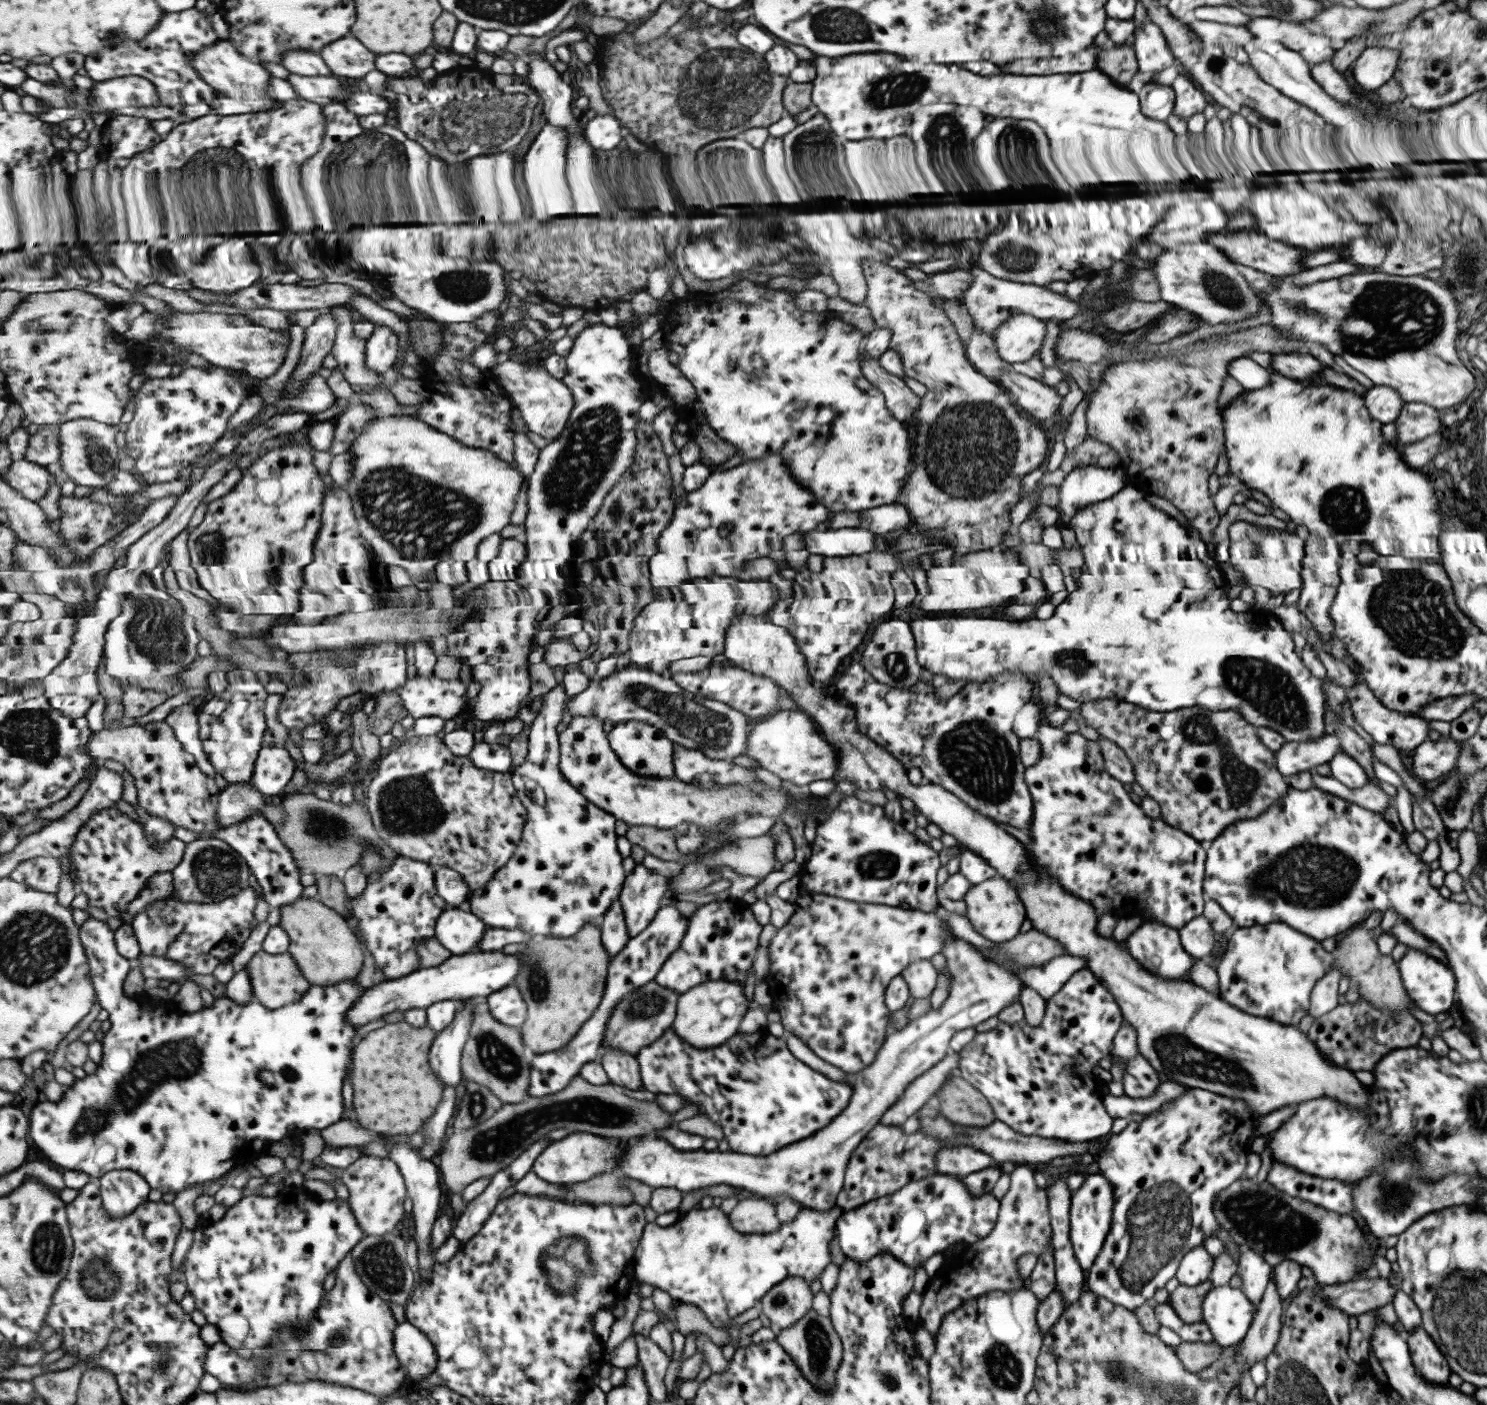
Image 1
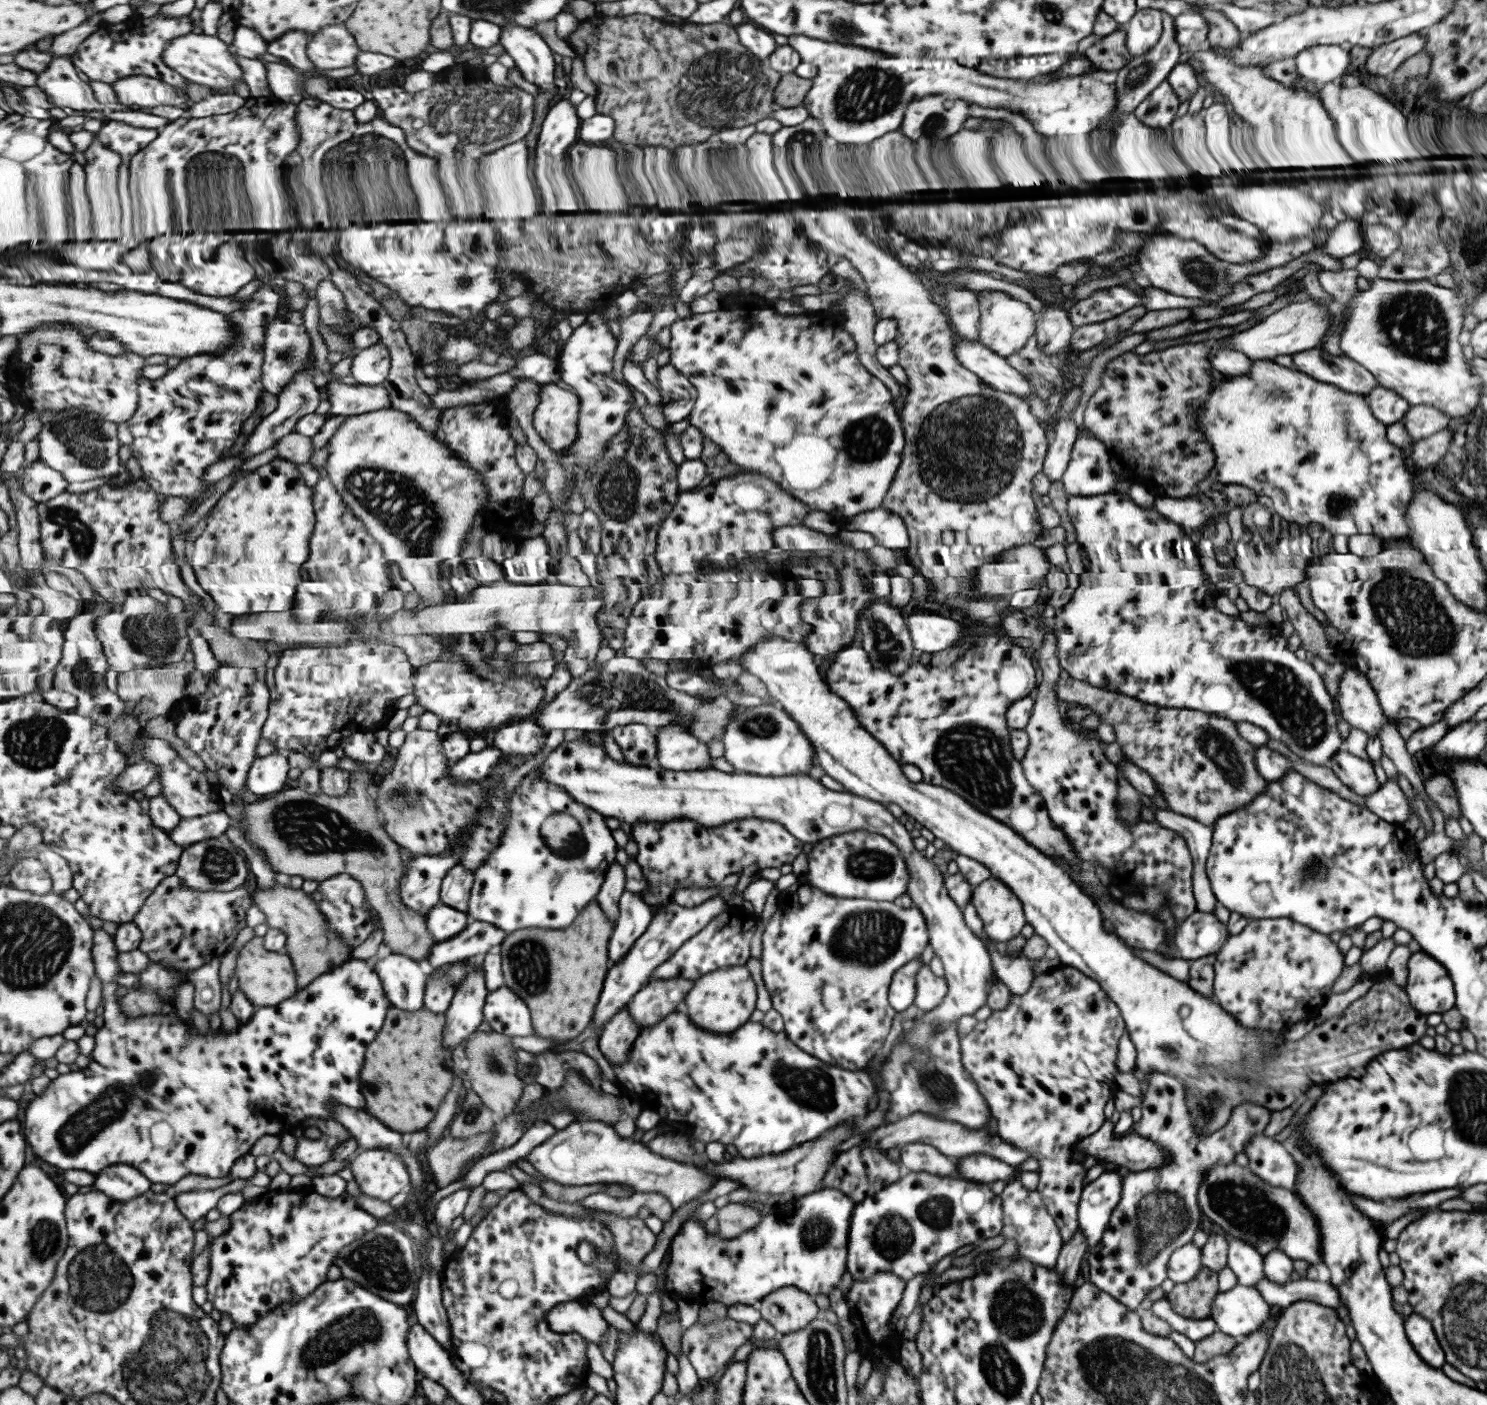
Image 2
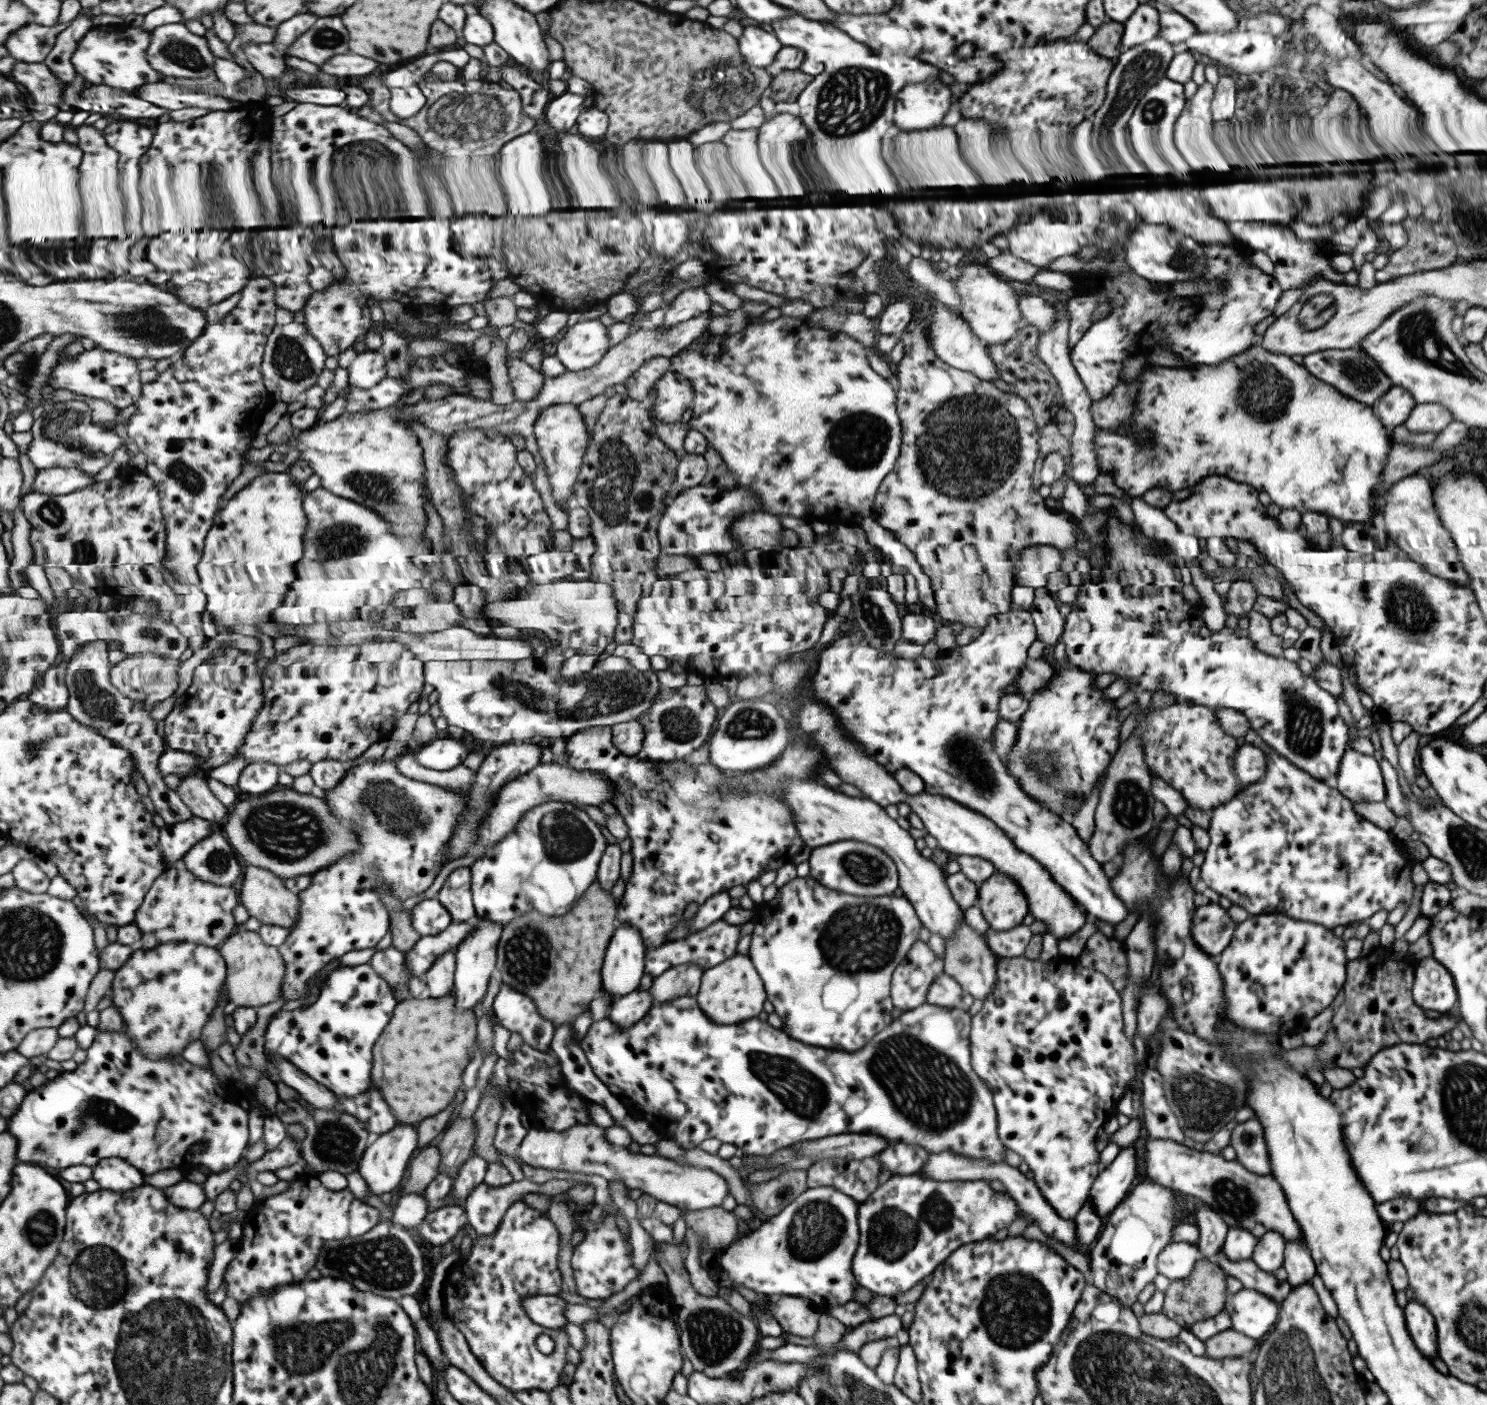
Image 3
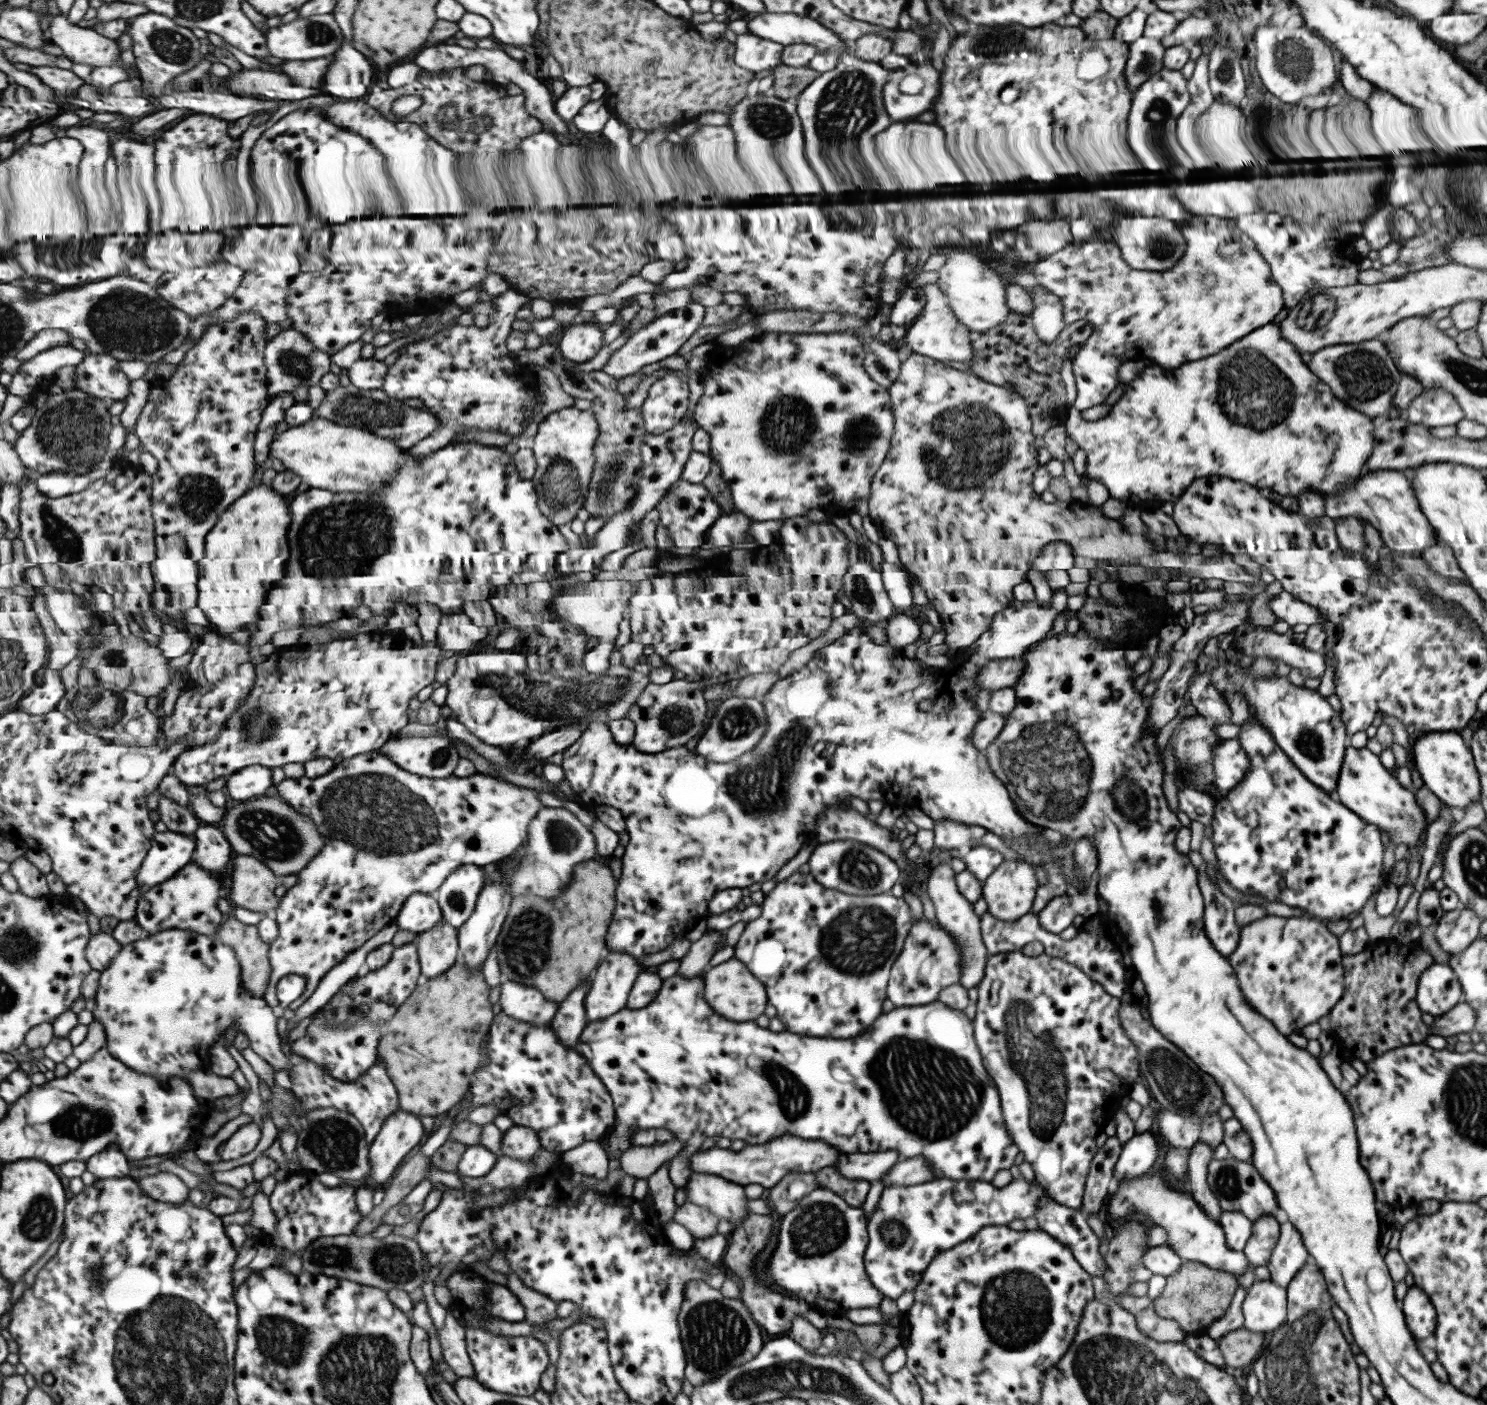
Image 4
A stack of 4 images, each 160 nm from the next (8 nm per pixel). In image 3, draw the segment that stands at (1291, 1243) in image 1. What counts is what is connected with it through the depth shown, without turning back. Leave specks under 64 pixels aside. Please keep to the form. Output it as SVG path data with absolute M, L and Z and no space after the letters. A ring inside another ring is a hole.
M1149 1138L1144 1144L1143 1159L1145 1174L1150 1181L1198 1198L1201 1204L1209 1206L1228 1228L1243 1228L1255 1238L1267 1230L1277 1231L1284 1241L1295 1239L1302 1243L1301 1229L1289 1211L1281 1187L1272 1176L1253 1174L1234 1160L1227 1161L1220 1155L1198 1152L1167 1139Z

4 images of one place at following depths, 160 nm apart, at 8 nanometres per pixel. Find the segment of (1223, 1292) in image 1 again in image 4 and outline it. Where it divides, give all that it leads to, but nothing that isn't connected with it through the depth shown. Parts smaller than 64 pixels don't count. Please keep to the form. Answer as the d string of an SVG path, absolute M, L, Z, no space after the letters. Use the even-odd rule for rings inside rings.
M1255 1280L1241 1303L1242 1327L1256 1333L1271 1332L1284 1323L1286 1291L1268 1280Z

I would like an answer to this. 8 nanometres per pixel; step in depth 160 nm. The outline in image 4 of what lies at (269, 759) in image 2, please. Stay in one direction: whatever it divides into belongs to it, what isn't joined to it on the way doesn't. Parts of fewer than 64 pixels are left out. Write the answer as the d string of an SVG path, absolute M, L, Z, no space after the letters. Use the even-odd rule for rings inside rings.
M263 765L243 768L227 778L224 791L230 803L249 801L272 793L272 768Z

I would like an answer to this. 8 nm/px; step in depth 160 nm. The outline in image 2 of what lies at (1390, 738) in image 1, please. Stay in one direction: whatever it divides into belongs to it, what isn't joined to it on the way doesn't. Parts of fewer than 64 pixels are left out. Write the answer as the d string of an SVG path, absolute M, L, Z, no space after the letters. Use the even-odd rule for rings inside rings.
M1345 670L1341 674L1337 687L1337 703L1342 719L1353 728L1363 730L1368 737L1377 736L1385 723L1392 722L1383 715L1373 688L1359 672Z

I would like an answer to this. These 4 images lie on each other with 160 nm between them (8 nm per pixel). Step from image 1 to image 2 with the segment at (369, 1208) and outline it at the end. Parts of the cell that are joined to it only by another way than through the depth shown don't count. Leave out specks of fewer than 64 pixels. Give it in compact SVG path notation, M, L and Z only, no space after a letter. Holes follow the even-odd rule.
M391 1149L359 1152L349 1165L361 1192L389 1202L411 1184L407 1166Z

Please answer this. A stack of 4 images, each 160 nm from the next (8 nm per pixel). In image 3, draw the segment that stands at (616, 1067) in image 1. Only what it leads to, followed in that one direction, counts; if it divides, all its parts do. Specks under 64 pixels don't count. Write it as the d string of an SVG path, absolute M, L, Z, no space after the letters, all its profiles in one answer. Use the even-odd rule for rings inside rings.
M635 989L623 997L614 999L607 1010L605 1018L619 1028L629 1028L645 1016L651 1005L651 993L647 989Z

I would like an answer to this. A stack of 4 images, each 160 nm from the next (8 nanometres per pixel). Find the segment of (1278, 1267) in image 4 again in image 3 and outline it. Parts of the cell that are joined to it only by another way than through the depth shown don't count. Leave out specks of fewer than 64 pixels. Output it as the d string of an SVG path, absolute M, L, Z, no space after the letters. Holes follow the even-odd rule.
M1298 1240L1284 1241L1282 1267L1287 1274L1285 1283L1295 1287L1302 1283L1308 1283L1316 1274L1316 1268L1310 1252Z

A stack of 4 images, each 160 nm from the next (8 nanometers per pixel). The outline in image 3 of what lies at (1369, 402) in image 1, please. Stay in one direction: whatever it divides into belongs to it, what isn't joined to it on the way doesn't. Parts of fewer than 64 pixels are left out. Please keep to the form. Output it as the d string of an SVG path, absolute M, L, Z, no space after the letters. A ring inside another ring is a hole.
M1392 386L1371 407L1381 424L1390 429L1402 424L1415 404L1407 389Z

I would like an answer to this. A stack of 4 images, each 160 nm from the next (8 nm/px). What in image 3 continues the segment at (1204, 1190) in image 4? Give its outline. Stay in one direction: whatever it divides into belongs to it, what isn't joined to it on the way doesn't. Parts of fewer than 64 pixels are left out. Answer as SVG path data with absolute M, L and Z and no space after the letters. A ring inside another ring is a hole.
M1197 1204L1195 1226L1198 1229L1196 1247L1200 1250L1202 1258L1216 1262L1216 1250L1221 1249L1228 1227L1205 1204Z

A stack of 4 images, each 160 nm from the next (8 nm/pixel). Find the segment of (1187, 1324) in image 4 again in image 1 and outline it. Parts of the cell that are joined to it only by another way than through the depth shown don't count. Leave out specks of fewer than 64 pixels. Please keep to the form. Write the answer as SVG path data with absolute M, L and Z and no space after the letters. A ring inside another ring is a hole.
M1209 1280L1197 1286L1179 1285L1169 1294L1167 1303L1183 1322L1187 1324L1199 1322L1201 1321L1201 1301L1211 1288L1212 1284Z

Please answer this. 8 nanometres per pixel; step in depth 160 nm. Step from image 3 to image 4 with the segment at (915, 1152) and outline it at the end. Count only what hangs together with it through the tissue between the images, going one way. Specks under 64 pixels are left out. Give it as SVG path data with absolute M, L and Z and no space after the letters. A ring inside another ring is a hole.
M895 1150L873 1153L839 1154L833 1167L845 1179L877 1181L891 1170L893 1164L899 1162L899 1155Z

